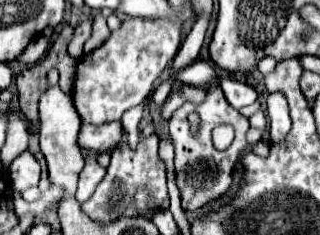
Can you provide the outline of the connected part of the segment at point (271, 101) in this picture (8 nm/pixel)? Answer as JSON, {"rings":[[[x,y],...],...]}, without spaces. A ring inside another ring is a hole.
{"rings":[[[271,93],[267,97],[267,115],[269,115],[269,127],[271,127],[271,143],[285,141],[287,133],[291,131],[291,117],[287,101],[281,93]]]}

